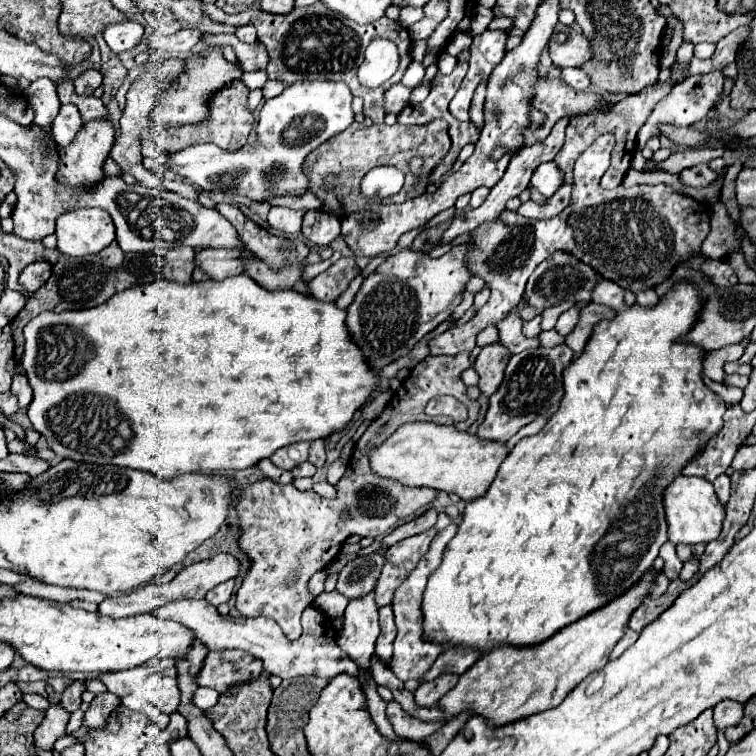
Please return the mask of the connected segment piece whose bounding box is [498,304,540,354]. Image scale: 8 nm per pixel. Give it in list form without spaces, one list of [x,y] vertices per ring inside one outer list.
[[[520,304],[516,308],[512,308],[512,312],[508,312],[508,316],[498,324],[500,342],[510,350],[510,354],[540,346],[538,338],[526,338],[522,334],[522,318],[520,318],[518,310],[520,310]]]

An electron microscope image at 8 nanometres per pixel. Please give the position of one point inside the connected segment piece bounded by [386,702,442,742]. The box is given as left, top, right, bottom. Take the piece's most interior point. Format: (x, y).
(405, 726)

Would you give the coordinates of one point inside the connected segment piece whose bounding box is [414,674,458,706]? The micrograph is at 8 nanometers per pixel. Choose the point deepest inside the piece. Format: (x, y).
(428, 694)

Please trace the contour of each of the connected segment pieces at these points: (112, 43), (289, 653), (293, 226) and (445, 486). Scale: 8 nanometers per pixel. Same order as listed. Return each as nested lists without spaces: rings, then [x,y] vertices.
[[[118,22],[118,24],[110,24],[104,28],[102,32],[106,44],[110,46],[110,50],[114,52],[122,52],[122,50],[132,50],[142,42],[144,36],[144,28],[136,22]]]
[[[176,600],[172,604],[166,604],[156,610],[156,616],[164,620],[174,620],[178,624],[184,624],[194,632],[194,636],[204,642],[210,650],[226,650],[226,648],[238,648],[244,650],[264,662],[264,672],[280,676],[282,680],[296,678],[296,676],[320,676],[320,678],[334,678],[338,674],[348,674],[352,678],[358,678],[358,666],[348,660],[348,656],[342,652],[342,648],[336,644],[336,632],[330,626],[332,622],[322,612],[308,606],[304,610],[304,632],[298,640],[290,642],[280,626],[272,618],[232,618],[232,616],[220,616],[212,604],[206,600]]]
[[[272,206],[270,214],[268,214],[268,222],[274,230],[278,230],[282,234],[296,234],[296,232],[300,232],[304,214],[306,214],[306,210],[288,210],[288,208],[280,208],[280,206]]]
[[[410,422],[410,424],[402,424],[382,446],[372,450],[370,466],[378,476],[394,478],[406,486],[428,486],[428,488],[442,490],[448,494],[452,492],[452,494],[458,494],[462,500],[470,502],[488,492],[506,452],[508,452],[506,442],[482,440],[468,432],[458,432],[454,426],[444,426],[444,424],[434,424],[434,422]]]

